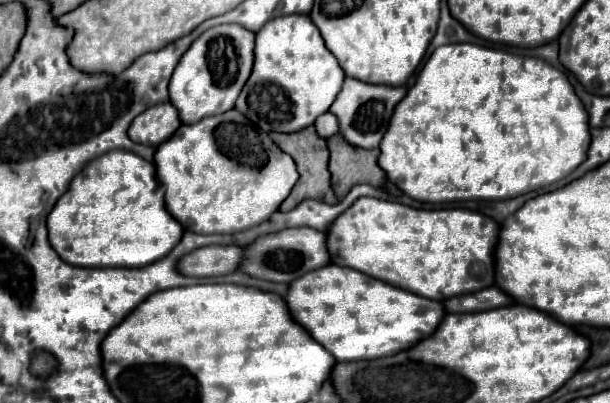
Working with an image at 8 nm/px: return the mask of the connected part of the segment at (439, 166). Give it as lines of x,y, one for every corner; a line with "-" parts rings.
453,43
453,45
441,45
431,53
427,63
419,71
417,83
409,89
407,97
403,97
401,105
397,105
397,109
393,111
389,129
379,147
381,149
379,165
399,189
403,189
411,199
417,199
421,203
447,203
447,201
467,201
467,199
499,201
499,199
509,199
509,197
529,193
533,189
539,189
563,179
569,171
573,171
585,161
589,141
591,141
589,117
579,97
575,95
569,79
565,77
565,73
551,67
539,57
519,57
501,49
489,49
475,43

